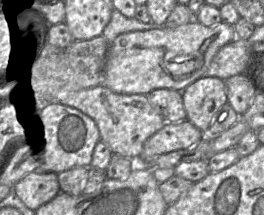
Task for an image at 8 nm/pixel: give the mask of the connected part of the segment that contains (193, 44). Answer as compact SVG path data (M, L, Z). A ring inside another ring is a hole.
M196 20L176 28L158 27L120 34L109 44L103 85L119 94L148 95L155 89L182 92L187 86L204 77L220 48L234 39L234 25L221 22L205 26Z

